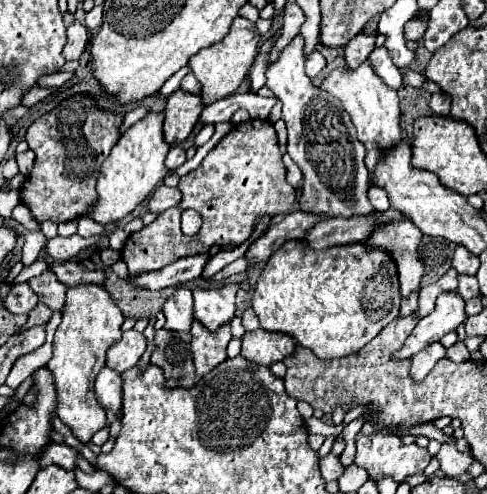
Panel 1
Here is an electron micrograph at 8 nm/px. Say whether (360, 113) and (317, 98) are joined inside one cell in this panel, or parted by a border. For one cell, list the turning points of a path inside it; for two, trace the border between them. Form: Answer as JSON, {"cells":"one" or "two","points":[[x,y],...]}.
{"cells":"two","points":[[320,87],[326,92],[332,93],[338,100],[341,100],[345,111],[351,116],[351,121],[356,129],[357,139],[365,145],[366,153]]}

